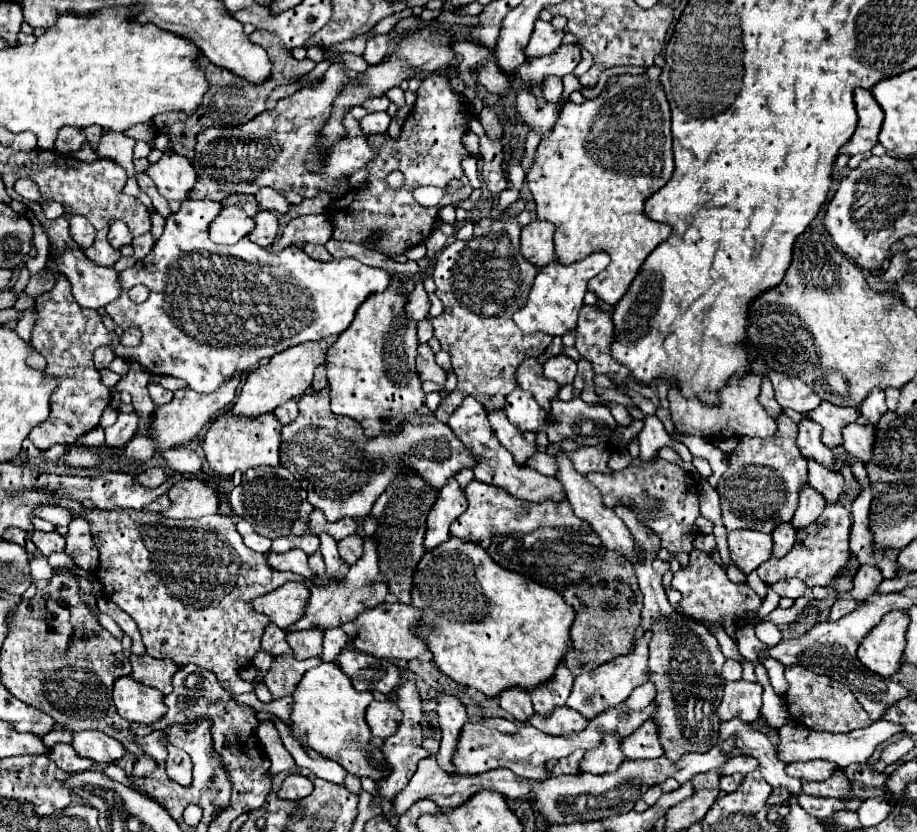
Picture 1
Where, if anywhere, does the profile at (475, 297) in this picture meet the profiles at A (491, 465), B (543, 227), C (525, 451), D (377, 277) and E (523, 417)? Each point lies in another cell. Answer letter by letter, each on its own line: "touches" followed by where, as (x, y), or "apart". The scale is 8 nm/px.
A: touches (462, 402)
B: touches (524, 256)
C: touches (495, 409)
D: apart
E: touches (507, 397)

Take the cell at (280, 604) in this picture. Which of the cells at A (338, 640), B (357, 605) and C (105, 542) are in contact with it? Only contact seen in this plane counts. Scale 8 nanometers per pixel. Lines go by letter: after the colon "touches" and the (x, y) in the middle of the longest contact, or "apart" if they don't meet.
A: apart
B: touches (305, 607)
C: touches (270, 592)

